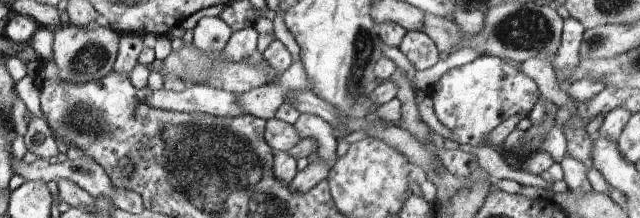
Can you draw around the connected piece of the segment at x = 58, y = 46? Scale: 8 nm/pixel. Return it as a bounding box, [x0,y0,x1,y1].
[52,16,121,84]

